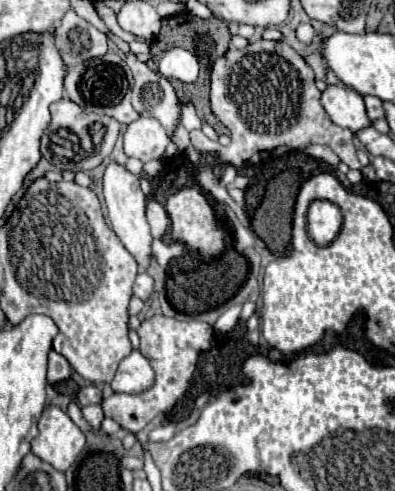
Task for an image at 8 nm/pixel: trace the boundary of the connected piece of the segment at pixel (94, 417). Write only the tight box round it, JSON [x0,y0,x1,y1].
[82,405,104,427]

